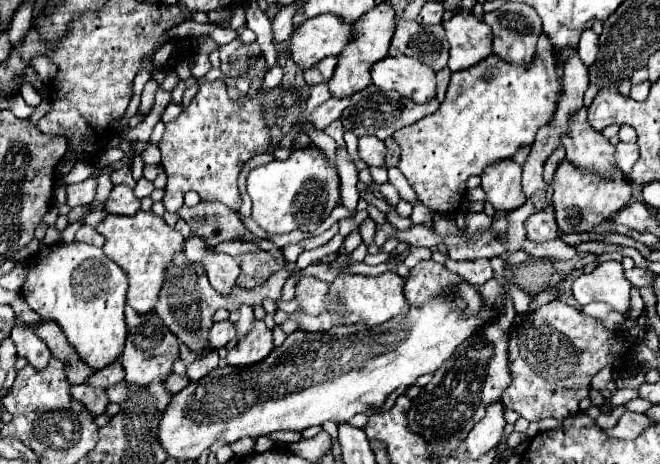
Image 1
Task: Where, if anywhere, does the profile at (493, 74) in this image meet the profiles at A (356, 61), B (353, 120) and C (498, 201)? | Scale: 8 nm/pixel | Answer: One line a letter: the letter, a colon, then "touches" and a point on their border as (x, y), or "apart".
A: apart
B: touches (416, 120)
C: touches (494, 162)

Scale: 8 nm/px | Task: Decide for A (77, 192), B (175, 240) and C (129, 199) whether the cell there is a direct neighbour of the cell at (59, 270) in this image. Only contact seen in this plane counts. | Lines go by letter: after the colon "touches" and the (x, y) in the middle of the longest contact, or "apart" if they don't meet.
A: apart
B: touches (121, 270)
C: apart

